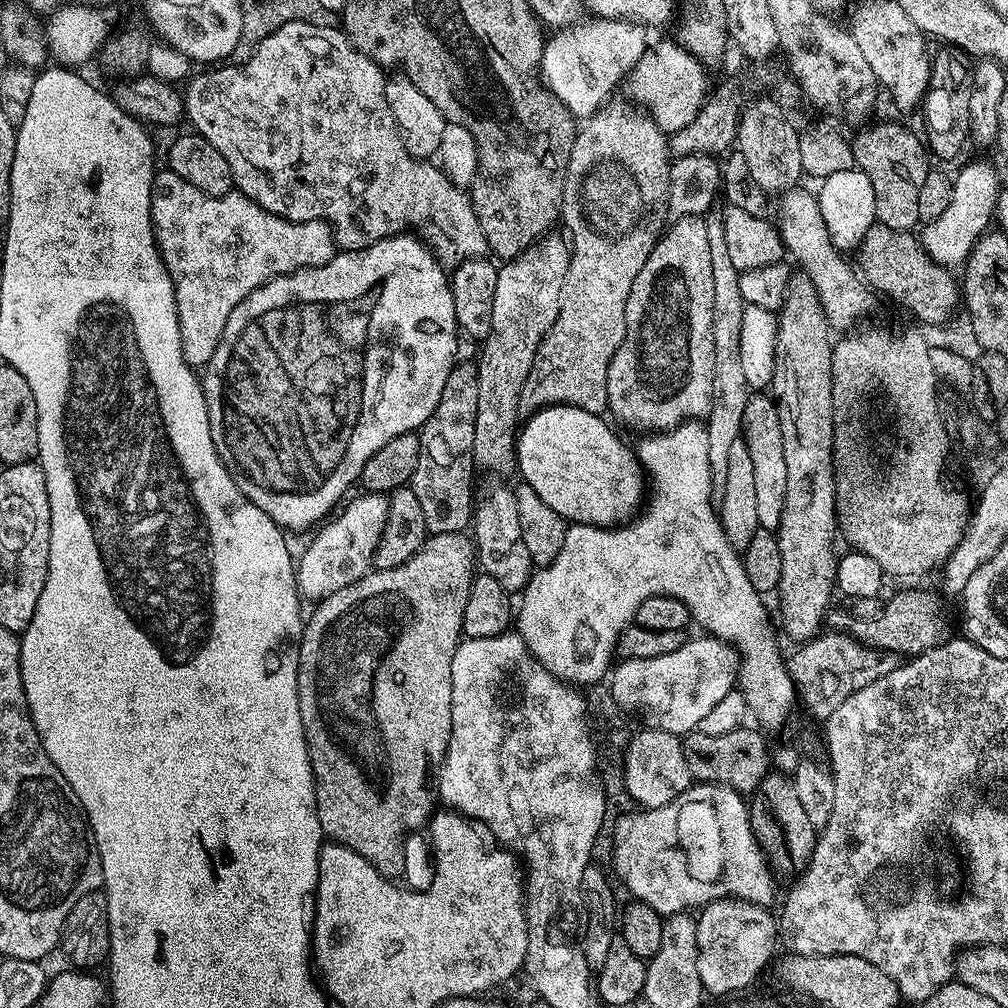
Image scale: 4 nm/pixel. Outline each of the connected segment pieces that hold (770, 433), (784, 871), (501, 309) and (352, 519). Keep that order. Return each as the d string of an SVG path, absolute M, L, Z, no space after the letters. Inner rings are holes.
M756 392L749 395L742 432L752 457L760 527L777 531L780 527L782 512L785 509L787 469L776 403L767 393Z
M776 770L769 771L765 780L759 784L755 792L751 793L748 817L752 823L752 833L756 835L760 849L768 857L773 873L780 878L799 877L800 873L806 870L814 854L818 829L806 815L806 809L798 799L798 790L791 775L784 773L783 776Z
M556 234L545 235L522 255L501 263L498 268L490 334L482 341L481 348L484 349L476 364L478 414L474 418L472 463L479 471L481 468L484 472L497 472L500 476L508 476L511 472L513 475L517 471L516 438L518 421L522 416L522 386L526 386L538 346L558 318L562 282L566 282L568 269L570 245L563 235L552 235Z
M379 492L361 495L357 500L349 499L319 529L321 532L309 542L308 549L301 556L299 553L296 564L296 586L301 597L308 599L309 596L312 602L319 602L324 597L358 582L373 571L376 547L388 521L390 500L387 495Z

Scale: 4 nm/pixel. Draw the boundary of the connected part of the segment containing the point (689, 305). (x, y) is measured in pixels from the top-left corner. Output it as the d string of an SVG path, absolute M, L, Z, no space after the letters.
M681 216L673 219L667 225L666 231L661 235L660 241L654 246L654 250L650 254L650 258L646 258L646 266L642 266L642 270L638 273L638 278L634 278L634 286L630 290L630 298L626 302L626 334L622 338L622 346L618 346L618 350L614 354L614 358L610 362L610 370L606 378L606 394L608 395L608 412L616 415L624 424L629 424L632 428L641 428L641 433L651 434L654 432L667 432L670 428L677 428L679 424L685 424L688 420L703 421L707 417L710 406L712 405L712 395L714 394L714 334L712 333L712 311L714 310L714 269L710 267L710 238L706 235L706 219L698 216Z

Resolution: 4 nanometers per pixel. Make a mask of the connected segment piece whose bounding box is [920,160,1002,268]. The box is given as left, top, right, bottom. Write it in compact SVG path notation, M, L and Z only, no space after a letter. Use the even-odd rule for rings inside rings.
M972 160L960 173L955 173L946 210L938 219L927 221L923 234L920 234L921 244L926 252L944 267L963 265L977 239L989 231L993 223L1001 187L1002 181L995 166L984 160Z

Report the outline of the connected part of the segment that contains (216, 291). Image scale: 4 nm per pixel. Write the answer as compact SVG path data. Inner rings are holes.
M171 170L157 171L152 180L152 225L156 231L156 245L174 286L182 354L186 362L197 370L207 366L214 350L218 350L226 321L230 314L234 314L234 306L238 306L242 298L275 276L285 276L300 268L322 266L338 252L332 227L324 220L294 222L275 216L239 190L227 192L224 196L205 196L198 186L190 186L190 182L178 178L178 174Z

